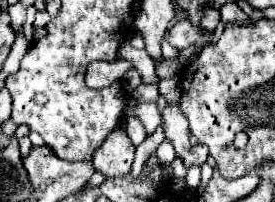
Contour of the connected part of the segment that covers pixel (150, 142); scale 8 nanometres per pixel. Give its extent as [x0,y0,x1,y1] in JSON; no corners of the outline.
[130,123,165,179]

